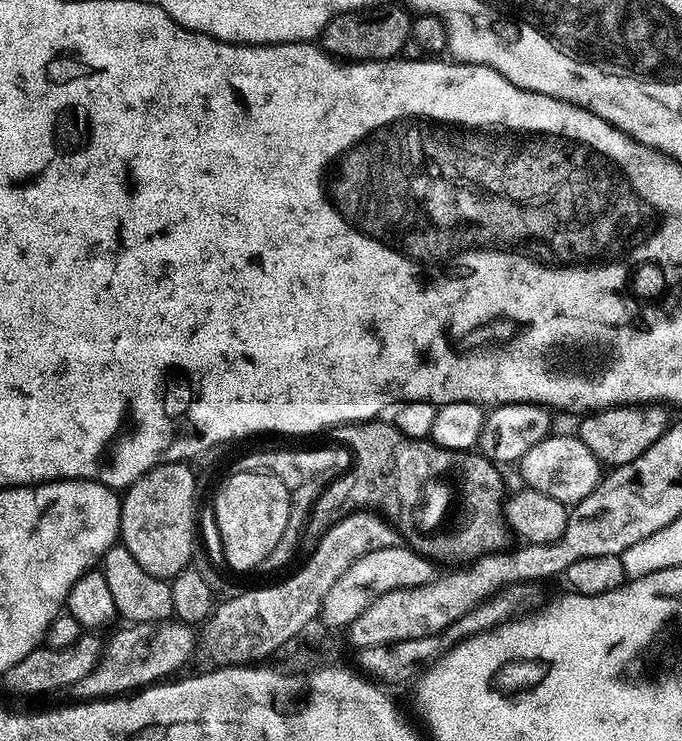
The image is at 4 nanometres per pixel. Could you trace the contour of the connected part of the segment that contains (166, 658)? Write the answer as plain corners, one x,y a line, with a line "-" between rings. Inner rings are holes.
175,618
150,622
129,623
111,639
108,638
104,654
98,666
86,678
82,678
78,690
86,698
107,698
131,694
171,677
196,652
196,636
193,625
183,624
-
172,672
172,673
171,673

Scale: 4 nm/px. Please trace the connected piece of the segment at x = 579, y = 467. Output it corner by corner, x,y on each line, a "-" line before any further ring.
549,434
538,446
530,446
518,462
523,483
535,492
546,494
565,506
575,506
599,486
602,479
602,465
597,456
591,452
579,435
556,436

